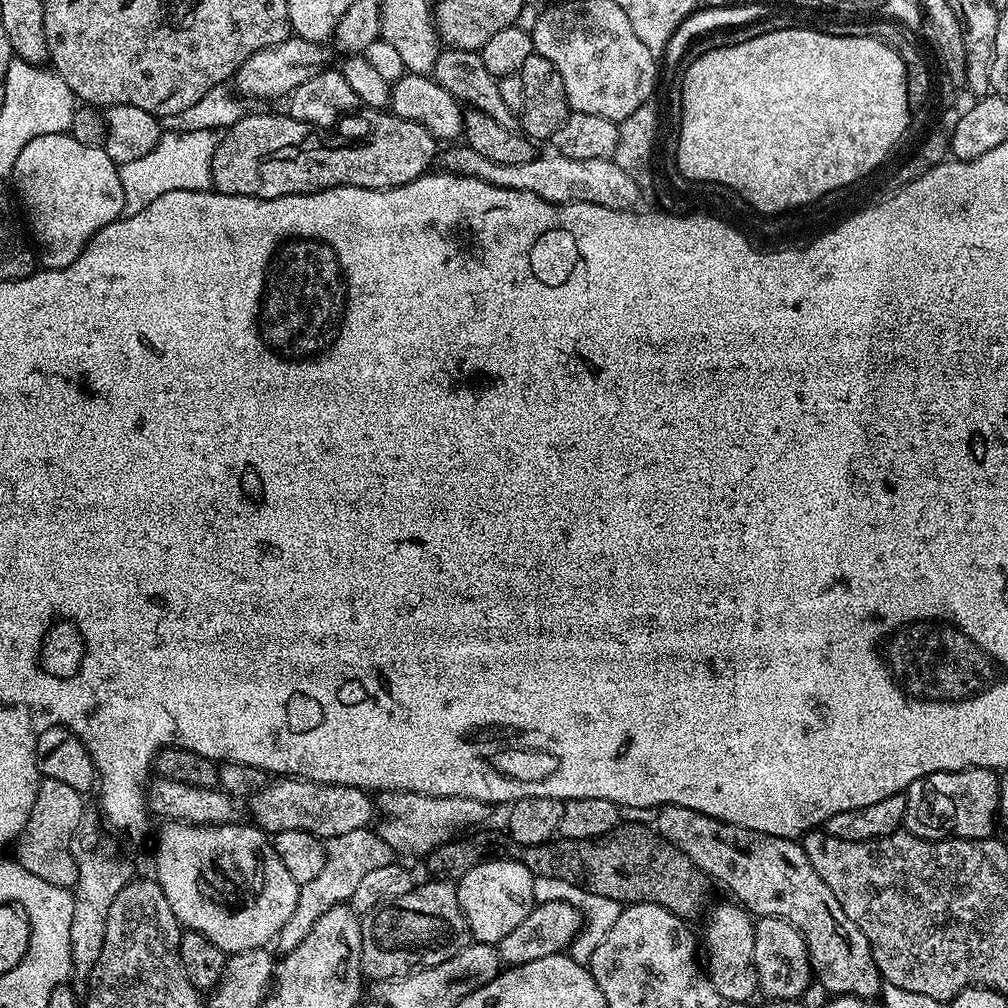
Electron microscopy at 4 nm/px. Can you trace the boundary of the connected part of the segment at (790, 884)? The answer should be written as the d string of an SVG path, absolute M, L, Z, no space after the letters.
M677 804L663 805L655 816L654 828L660 837L676 846L682 854L686 854L705 877L712 879L713 876L718 883L725 884L737 896L733 897L753 917L782 916L799 930L808 947L814 980L821 983L829 994L857 996L863 1000L871 1000L881 995L880 971L872 957L870 942L866 942L866 934L862 934L862 930L858 930L858 926L854 926L850 918L846 918L846 910L838 906L838 898L834 898L830 886L826 886L826 882L822 882L822 878L814 874L814 866L810 866L810 858L806 858L803 843L786 836L755 832L737 824L728 824L725 820L715 820L713 816Z

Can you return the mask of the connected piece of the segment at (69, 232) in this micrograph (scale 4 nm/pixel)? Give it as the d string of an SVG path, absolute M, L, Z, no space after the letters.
M68 132L42 134L26 142L26 146L22 146L22 154L18 154L18 162L14 162L11 179L16 180L15 195L18 197L19 207L21 204L28 215L28 224L32 227L31 239L34 244L36 239L35 247L39 252L38 264L44 270L70 266L70 262L78 259L84 247L107 224L113 224L114 221L121 219L124 211L120 169L112 161L110 154L103 148L82 146L82 142L78 142Z

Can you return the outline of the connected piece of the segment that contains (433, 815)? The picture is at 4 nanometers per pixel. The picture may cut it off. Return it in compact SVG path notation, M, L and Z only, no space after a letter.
M385 792L378 800L384 820L378 826L380 837L392 847L393 853L427 857L437 846L447 843L462 826L482 823L491 807L477 799L461 796L418 795L413 792Z

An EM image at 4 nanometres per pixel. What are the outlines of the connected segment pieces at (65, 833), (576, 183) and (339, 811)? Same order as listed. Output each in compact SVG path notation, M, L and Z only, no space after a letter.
M41 779L38 786L38 798L34 798L34 810L26 818L26 826L14 841L14 859L30 874L50 882L50 886L75 888L78 878L76 852L72 848L72 839L84 820L85 797L78 790L65 786L63 782Z
M448 146L448 148L439 153L438 160L443 171L456 172L459 176L477 176L480 180L490 182L494 186L502 186L510 190L526 190L538 194L538 198L542 198L551 204L573 204L574 202L586 202L587 204L597 204L598 206L606 206L610 210L622 210L623 212L635 209L636 204L642 196L642 190L638 186L638 182L634 182L634 178L630 178L630 174L626 174L626 170L622 170L622 166L618 166L616 161L603 160L602 158L566 158L559 154L551 154L552 156L544 156L544 154L536 155L530 162L516 163L514 166L502 166L498 162L490 162L490 158L482 158L482 154L475 152L473 148L467 146L459 146L460 148L452 148L456 146Z
M276 778L258 790L250 798L252 804L252 816L257 828L263 828L269 834L275 834L282 830L306 830L306 834L314 834L321 838L337 836L338 834L350 834L350 830L362 830L373 822L372 815L377 815L378 808L373 797L363 788L347 788L337 784L315 784L309 780L299 778Z

